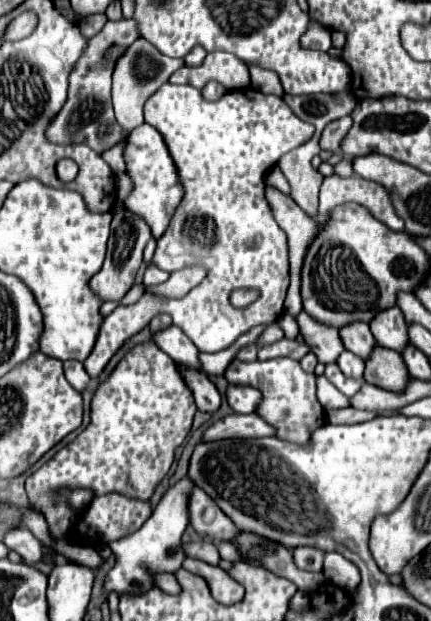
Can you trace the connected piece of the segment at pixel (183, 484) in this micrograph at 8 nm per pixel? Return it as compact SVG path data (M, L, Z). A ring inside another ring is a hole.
M183 477L181 481L177 481L173 487L165 491L165 495L153 509L151 517L143 523L139 533L133 533L131 537L123 537L109 543L111 551L117 555L117 563L105 579L107 591L117 591L119 595L121 593L147 593L153 587L151 583L153 573L175 573L181 567L181 563L185 561L181 535L189 523L187 505L189 505L193 487L195 483L189 477Z

